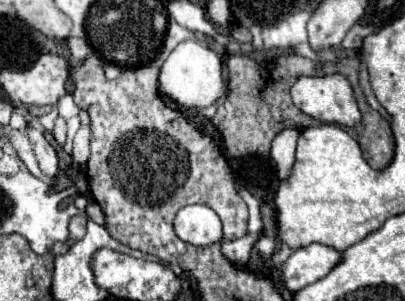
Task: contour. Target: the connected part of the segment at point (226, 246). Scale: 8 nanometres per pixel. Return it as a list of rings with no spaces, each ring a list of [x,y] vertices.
[[[248,234],[244,238],[232,240],[232,242],[222,242],[222,252],[226,258],[230,258],[234,264],[238,266],[246,266],[248,258],[250,258],[250,250],[254,246],[254,242],[258,240],[260,234]]]

